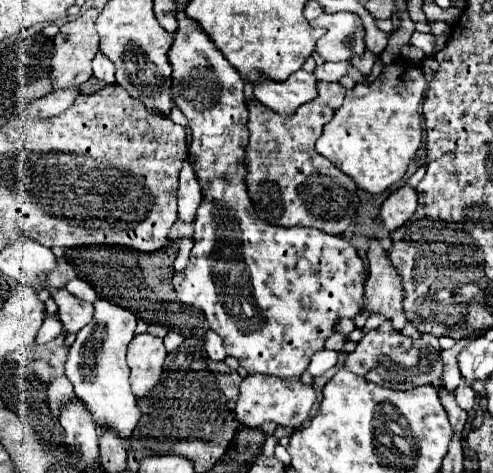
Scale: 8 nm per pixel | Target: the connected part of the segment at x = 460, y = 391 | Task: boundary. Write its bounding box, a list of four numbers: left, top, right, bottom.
[455,386,475,412]

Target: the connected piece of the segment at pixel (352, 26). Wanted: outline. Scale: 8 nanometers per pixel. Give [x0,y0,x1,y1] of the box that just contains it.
[311,12,365,60]

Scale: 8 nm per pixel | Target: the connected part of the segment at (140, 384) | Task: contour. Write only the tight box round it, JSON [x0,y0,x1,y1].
[127,334,165,398]

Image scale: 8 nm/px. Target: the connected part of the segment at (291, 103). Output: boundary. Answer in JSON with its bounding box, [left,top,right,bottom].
[255,70,317,116]

